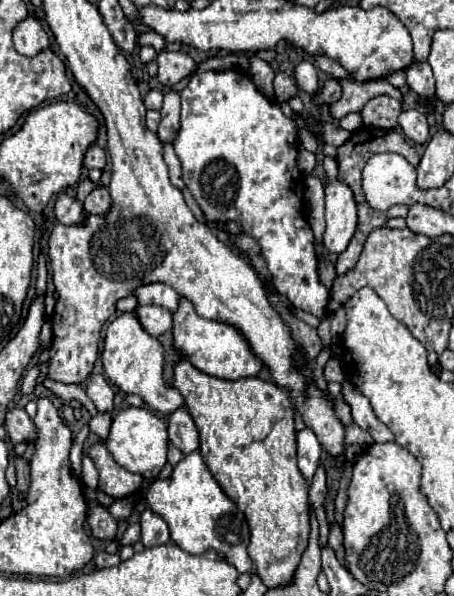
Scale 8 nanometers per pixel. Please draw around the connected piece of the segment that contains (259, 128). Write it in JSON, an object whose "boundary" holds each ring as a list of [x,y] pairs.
{"boundary":[[[233,70],[195,72],[181,92],[181,128],[173,140],[173,148],[181,160],[183,182],[201,206],[203,214],[211,222],[241,222],[243,232],[251,234],[261,244],[261,254],[273,274],[275,288],[285,294],[295,308],[317,318],[327,316],[329,292],[319,282],[313,232],[307,224],[305,212],[301,212],[303,198],[295,192],[301,172],[295,162],[297,132],[293,120],[287,118],[275,102],[269,102],[263,96],[247,74]]]}

